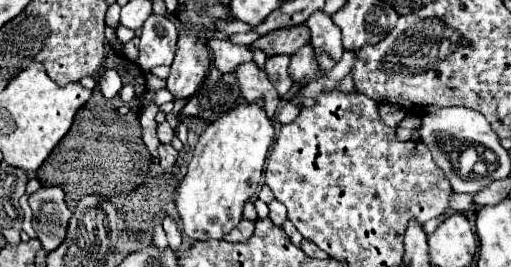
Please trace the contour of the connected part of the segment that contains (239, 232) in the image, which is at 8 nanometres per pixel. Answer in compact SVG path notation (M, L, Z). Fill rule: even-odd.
M242 218L240 224L238 224L232 232L228 232L228 234L224 236L224 240L226 240L226 242L246 242L246 240L252 236L252 232L254 232L254 222Z

